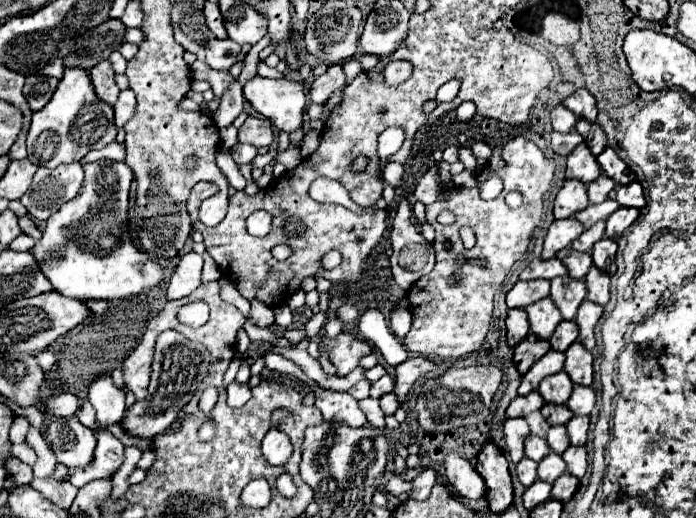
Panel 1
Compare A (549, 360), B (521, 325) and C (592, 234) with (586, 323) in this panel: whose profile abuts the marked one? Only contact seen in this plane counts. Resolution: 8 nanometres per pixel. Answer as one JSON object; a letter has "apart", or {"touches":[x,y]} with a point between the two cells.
{"A":"apart","B":"apart","C":"apart"}

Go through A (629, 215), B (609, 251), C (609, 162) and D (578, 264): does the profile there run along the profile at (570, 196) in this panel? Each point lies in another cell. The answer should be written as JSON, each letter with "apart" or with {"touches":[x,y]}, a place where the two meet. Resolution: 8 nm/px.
{"A":"apart","B":"apart","C":"apart","D":"apart"}

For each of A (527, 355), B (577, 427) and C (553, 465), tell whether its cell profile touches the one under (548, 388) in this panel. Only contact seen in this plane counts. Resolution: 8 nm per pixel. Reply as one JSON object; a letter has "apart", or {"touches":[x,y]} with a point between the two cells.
{"A":"apart","B":"apart","C":"apart"}

